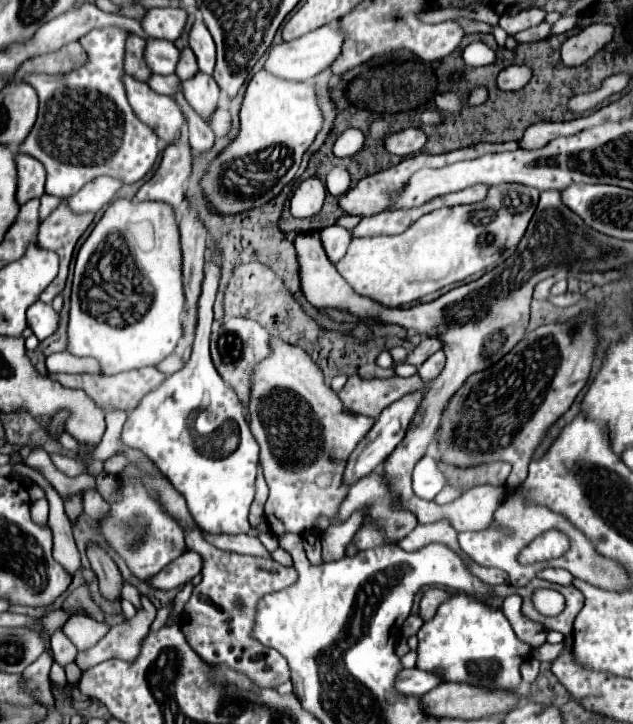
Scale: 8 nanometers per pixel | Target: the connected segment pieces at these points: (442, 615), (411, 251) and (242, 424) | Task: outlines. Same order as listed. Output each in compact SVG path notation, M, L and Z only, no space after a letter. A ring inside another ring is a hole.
M458 593L444 601L436 615L418 631L418 669L436 673L444 681L468 681L484 687L518 689L520 665L530 657L532 647L522 643L502 609L484 605L482 601Z
M498 185L498 187L490 187L488 197L480 203L472 203L472 205L458 205L458 207L444 207L444 209L436 209L424 217L420 217L408 231L400 233L400 235L392 235L392 237L358 237L350 243L350 249L346 253L346 257L342 261L336 263L340 275L352 285L352 289L360 295L372 297L376 301L380 301L386 307L404 307L432 291L438 291L446 285L452 283L460 283L466 277L484 271L488 267L492 267L498 257L504 251L506 239L508 239L508 231L516 221L516 215L522 217L522 231L528 227L534 209L538 205L538 191L526 185ZM506 201L522 201L524 203L524 211L516 213L512 211Z
M210 241L210 247L206 249L206 267L204 267L204 287L202 295L198 299L198 323L196 323L196 339L194 339L194 349L188 359L188 363L176 371L174 375L166 377L166 381L148 393L142 403L128 415L122 431L122 441L130 447L142 449L154 465L170 479L174 489L184 495L188 511L192 519L206 531L206 533L250 533L250 523L248 523L248 511L254 501L256 493L256 475L258 475L258 455L260 447L254 439L254 435L248 429L246 417L244 417L244 407L238 401L236 391L220 379L212 359L210 359L210 327L212 327L212 305L218 292L220 277L222 277L222 249ZM228 429L234 429L240 433L240 443L234 447L234 451L226 451L222 445L224 439L228 437Z

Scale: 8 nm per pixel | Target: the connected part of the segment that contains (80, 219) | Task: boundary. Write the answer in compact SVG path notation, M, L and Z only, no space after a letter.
M66 199L48 215L48 219L42 221L36 237L36 245L40 249L54 251L60 257L60 271L54 277L54 281L40 293L38 301L52 303L54 295L58 295L64 289L74 245L78 243L78 239L90 227L92 221L94 221L94 213L74 215L74 211L66 207Z

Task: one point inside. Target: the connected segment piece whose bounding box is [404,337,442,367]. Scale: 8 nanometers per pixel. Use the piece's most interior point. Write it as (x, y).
(426, 347)

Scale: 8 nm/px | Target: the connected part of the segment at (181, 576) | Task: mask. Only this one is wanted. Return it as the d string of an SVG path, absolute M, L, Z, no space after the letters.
M186 551L184 555L174 559L168 567L164 567L158 575L154 575L150 583L152 587L166 591L192 581L192 577L196 577L200 571L202 571L202 555L198 555L196 551Z

